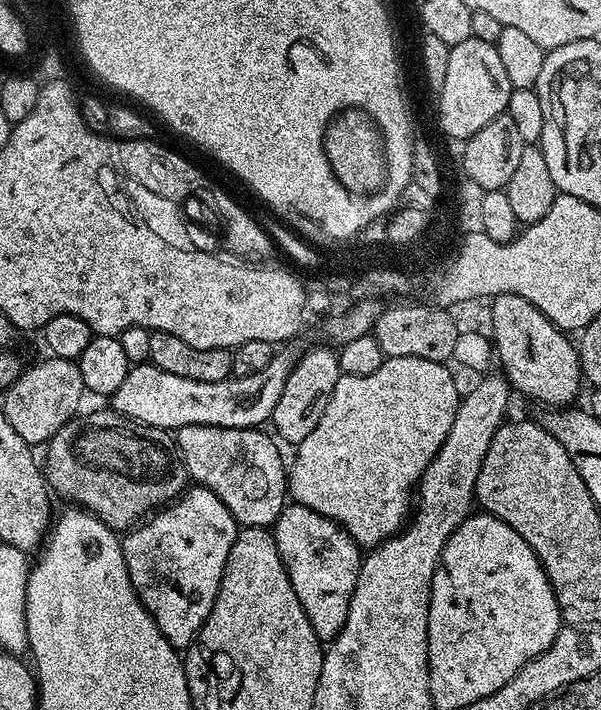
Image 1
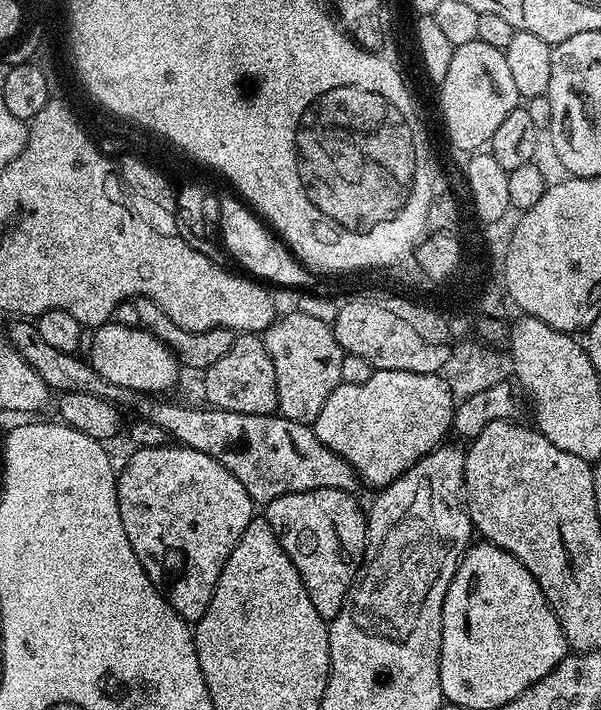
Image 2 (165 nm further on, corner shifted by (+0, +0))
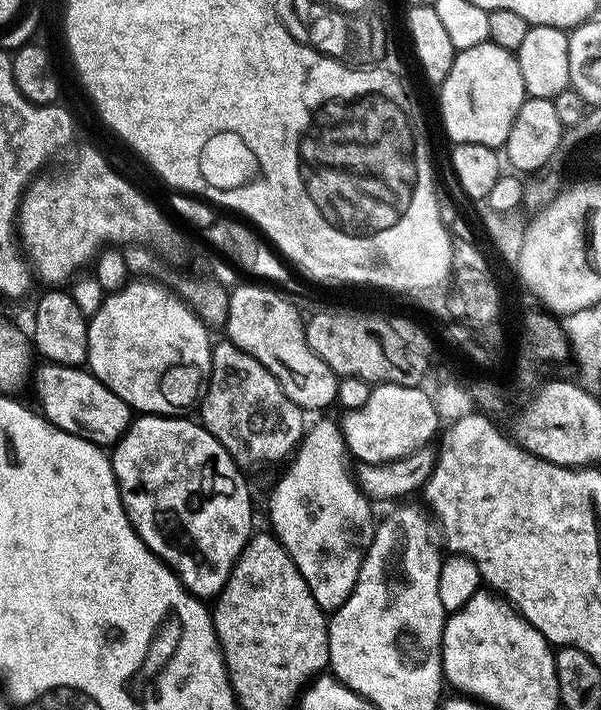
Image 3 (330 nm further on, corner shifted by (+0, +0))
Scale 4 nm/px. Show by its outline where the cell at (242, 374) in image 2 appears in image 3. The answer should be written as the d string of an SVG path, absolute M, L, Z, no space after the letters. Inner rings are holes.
M231 340L213 343L212 365L208 383L198 404L199 423L214 434L218 442L237 464L266 464L270 460L291 457L304 438L305 409L300 408L282 390L278 378L246 350L234 346Z

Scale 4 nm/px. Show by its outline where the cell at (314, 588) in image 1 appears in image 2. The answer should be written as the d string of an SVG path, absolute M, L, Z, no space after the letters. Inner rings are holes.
M319 488L309 492L295 492L286 494L282 498L274 498L263 509L263 516L270 522L270 530L282 542L282 550L294 562L302 582L306 586L306 594L310 594L310 602L314 602L314 610L322 614L327 621L339 614L344 605L344 599L352 585L352 579L364 561L364 547L368 541L368 521L365 509L360 509L357 497L351 492L343 492L337 488Z

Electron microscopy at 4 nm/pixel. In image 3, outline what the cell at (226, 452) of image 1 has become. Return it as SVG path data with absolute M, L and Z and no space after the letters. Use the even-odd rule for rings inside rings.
M44 362L35 369L34 388L36 384L36 396L40 399L39 411L47 418L54 428L60 428L64 432L74 434L78 438L86 438L92 444L101 446L115 446L126 434L134 419L133 409L129 408L114 390L106 387L98 377L93 376L91 371L80 366L65 366Z

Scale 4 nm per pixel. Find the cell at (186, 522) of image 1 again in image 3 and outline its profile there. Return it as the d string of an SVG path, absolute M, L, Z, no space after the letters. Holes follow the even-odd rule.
M140 414L133 419L131 426L126 430L126 434L111 449L110 459L112 469L116 475L116 485L122 498L122 506L132 523L132 529L146 542L146 546L153 552L163 564L167 564L170 571L180 580L180 585L193 596L201 598L215 598L219 596L220 591L224 588L224 583L228 581L228 575L232 569L232 563L238 558L238 554L248 544L248 537L253 535L252 528L252 492L248 489L248 484L244 481L241 465L237 464L228 451L205 430L204 425L195 419L184 420L183 415L178 416L154 416L151 414Z

